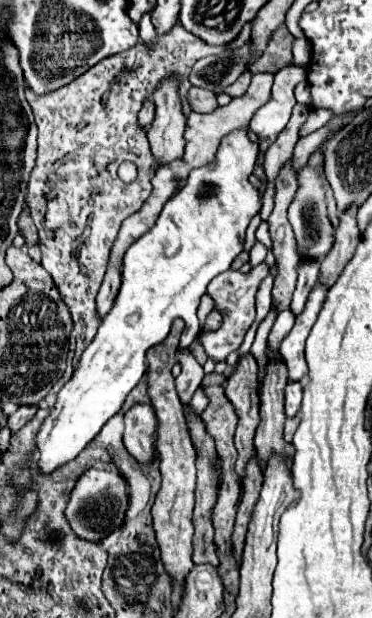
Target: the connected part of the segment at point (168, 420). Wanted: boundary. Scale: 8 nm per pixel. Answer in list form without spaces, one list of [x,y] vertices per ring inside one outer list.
[[[175,320],[171,326],[171,332],[167,340],[161,344],[153,346],[147,352],[147,382],[149,382],[149,396],[153,410],[157,414],[159,426],[157,426],[157,452],[159,452],[159,470],[163,484],[157,492],[155,504],[153,504],[153,528],[157,536],[157,544],[161,548],[161,560],[163,566],[167,568],[167,574],[171,576],[173,584],[179,584],[183,588],[183,580],[187,578],[187,572],[191,572],[193,562],[191,562],[191,538],[193,538],[193,504],[195,504],[195,450],[193,442],[189,436],[183,404],[179,402],[177,390],[175,390],[175,378],[171,376],[171,368],[177,362],[175,352],[179,346],[179,336],[183,332],[185,324],[183,320]]]

